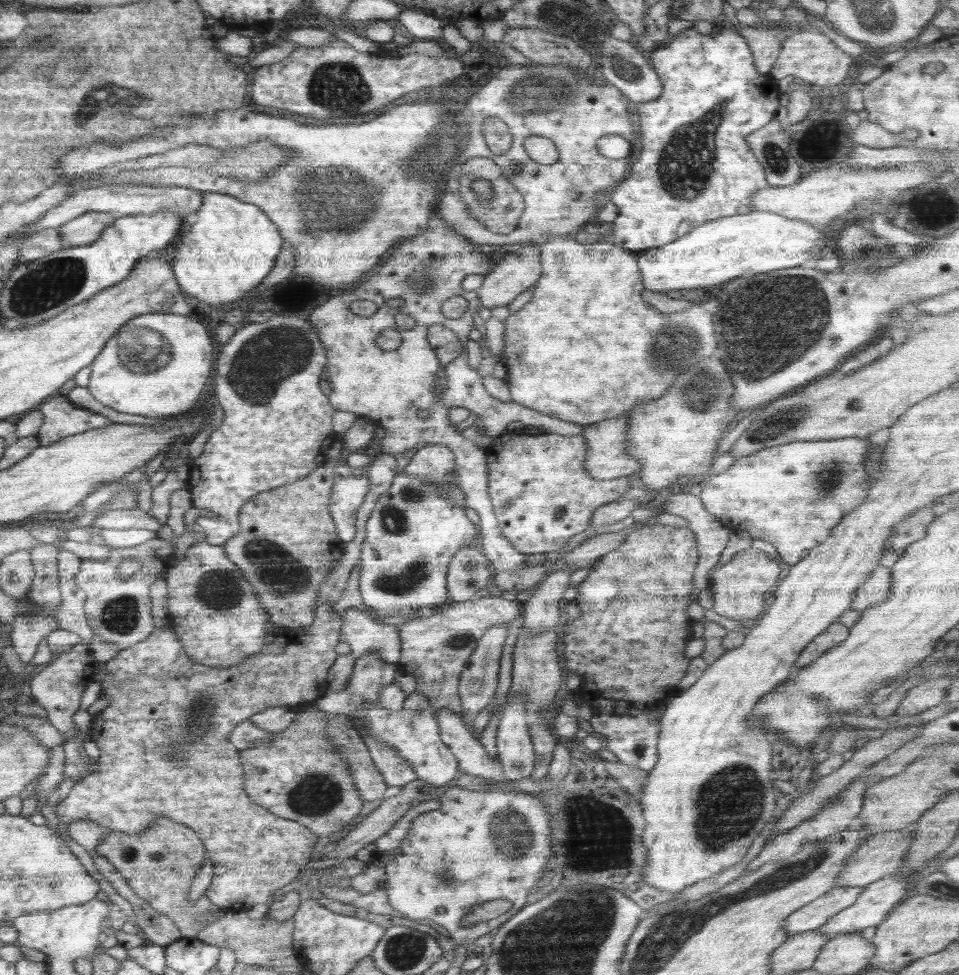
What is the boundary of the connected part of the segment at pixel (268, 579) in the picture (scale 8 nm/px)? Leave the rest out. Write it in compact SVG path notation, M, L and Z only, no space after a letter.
M355 420L341 439L342 449L336 460L327 459L307 477L269 490L246 501L238 515L239 531L223 544L227 557L243 572L253 586L259 603L279 629L301 629L315 619L315 602L320 583L341 559L345 542L339 538L329 513L330 494L338 477L335 464L347 460L352 452L365 451L375 439L372 421Z

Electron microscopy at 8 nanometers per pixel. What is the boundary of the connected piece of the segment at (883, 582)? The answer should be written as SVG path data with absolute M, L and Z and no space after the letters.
M882 565L876 567L865 581L857 586L851 608L862 612L869 606L887 601L891 589L891 578L891 568Z

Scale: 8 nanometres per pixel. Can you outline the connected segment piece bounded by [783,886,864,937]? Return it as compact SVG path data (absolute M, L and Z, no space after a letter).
M852 886L829 890L826 894L821 894L812 902L789 914L783 922L783 928L790 937L817 930L835 914L847 909L858 898L863 888L864 886Z

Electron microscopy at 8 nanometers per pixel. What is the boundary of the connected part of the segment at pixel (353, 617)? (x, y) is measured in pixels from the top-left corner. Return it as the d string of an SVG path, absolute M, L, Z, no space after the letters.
M349 607L345 612L341 636L352 647L355 660L364 653L376 653L389 665L398 666L401 655L399 628L372 621L357 607Z

